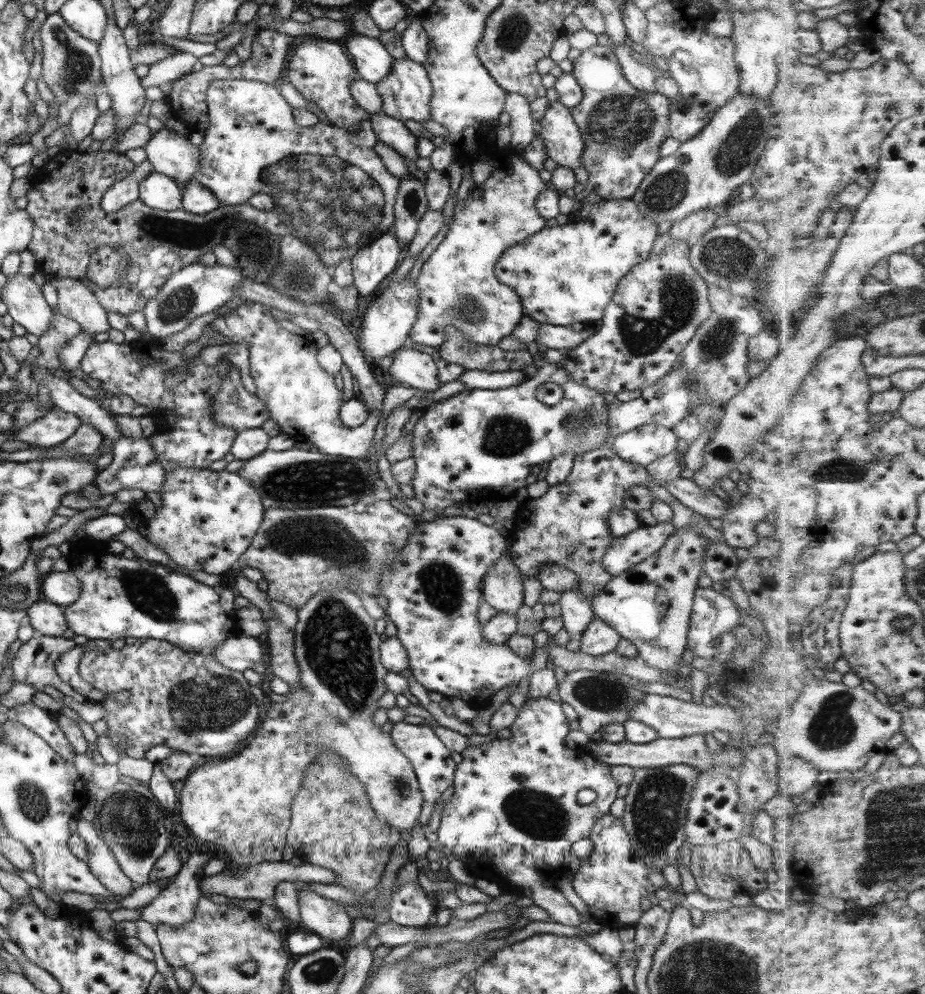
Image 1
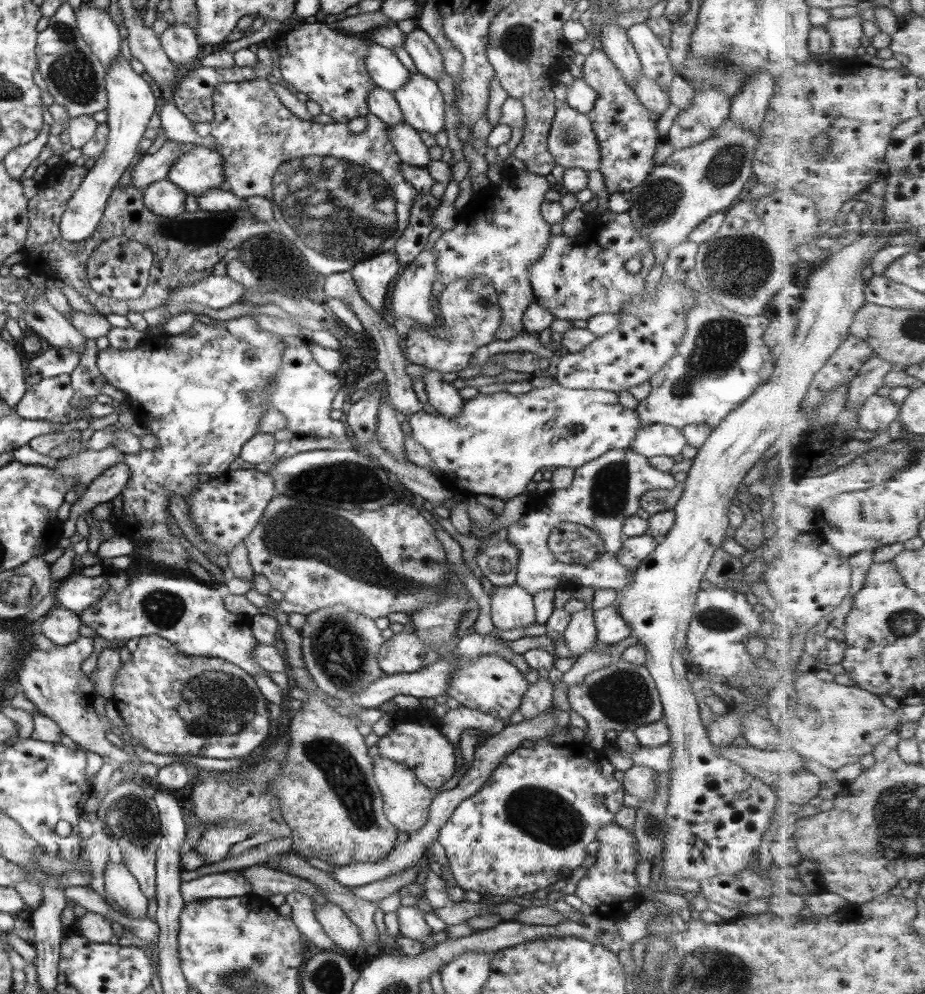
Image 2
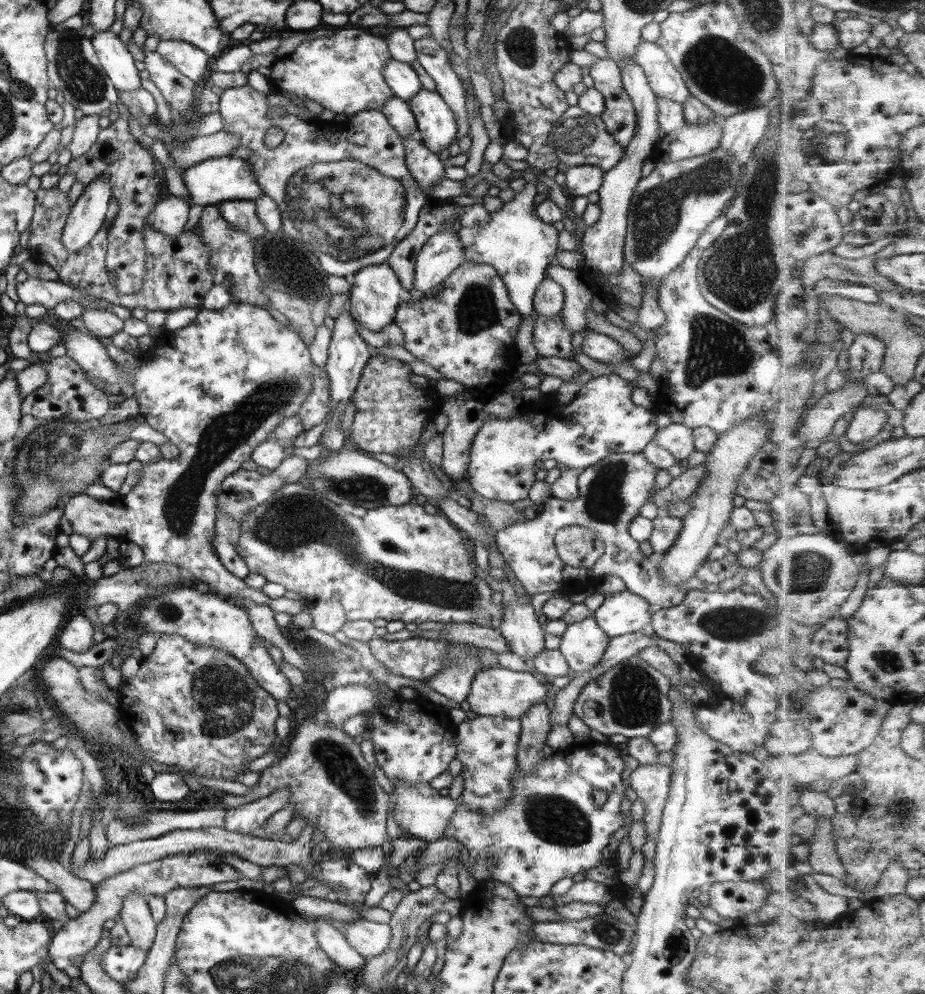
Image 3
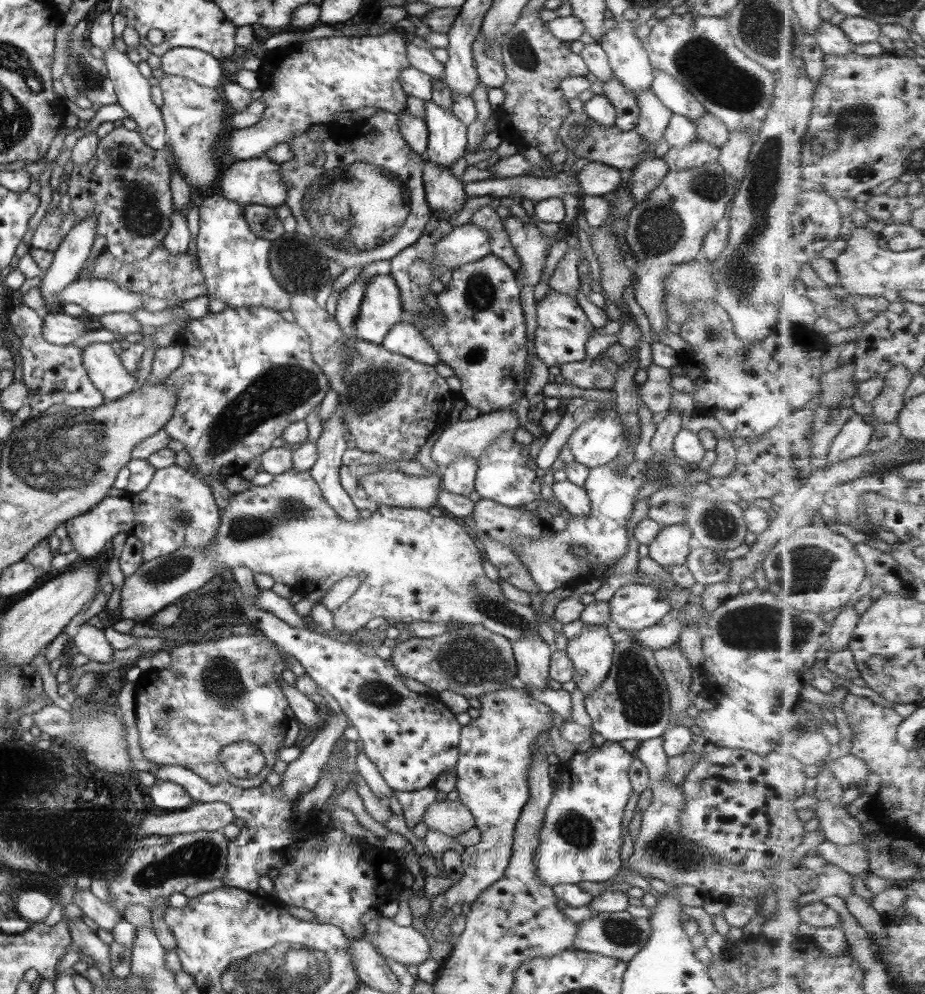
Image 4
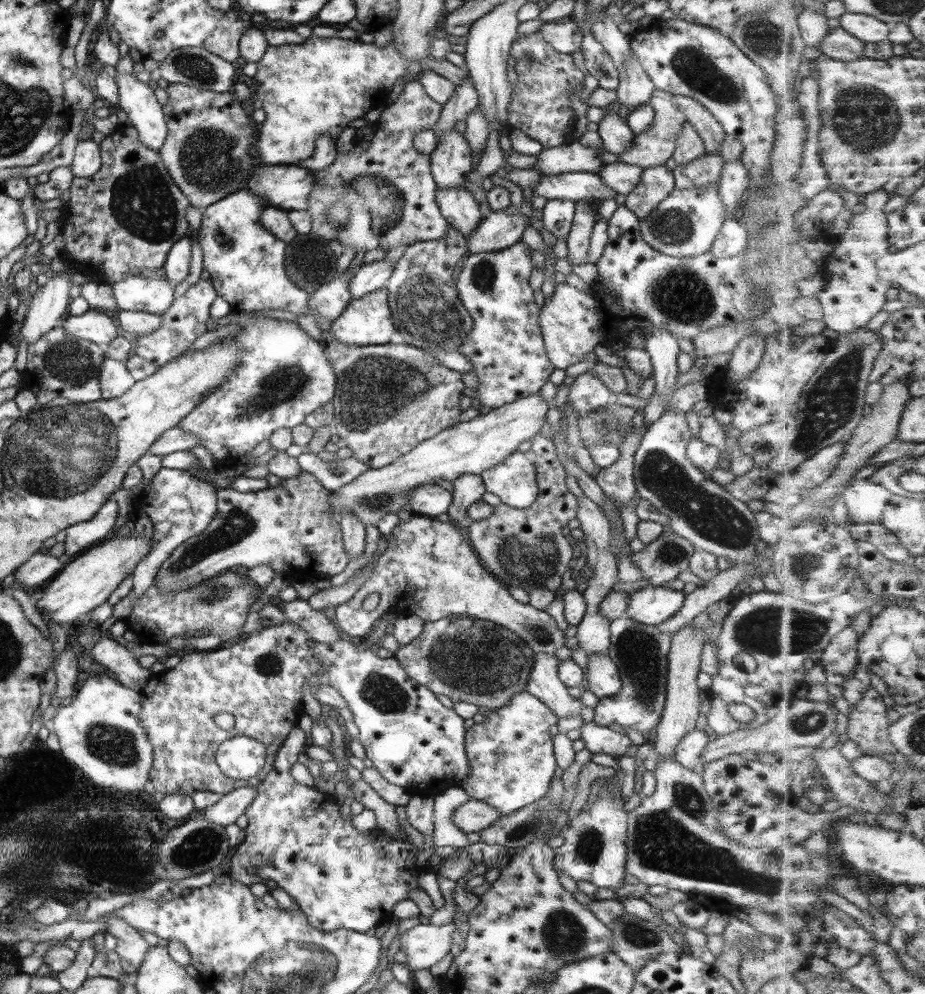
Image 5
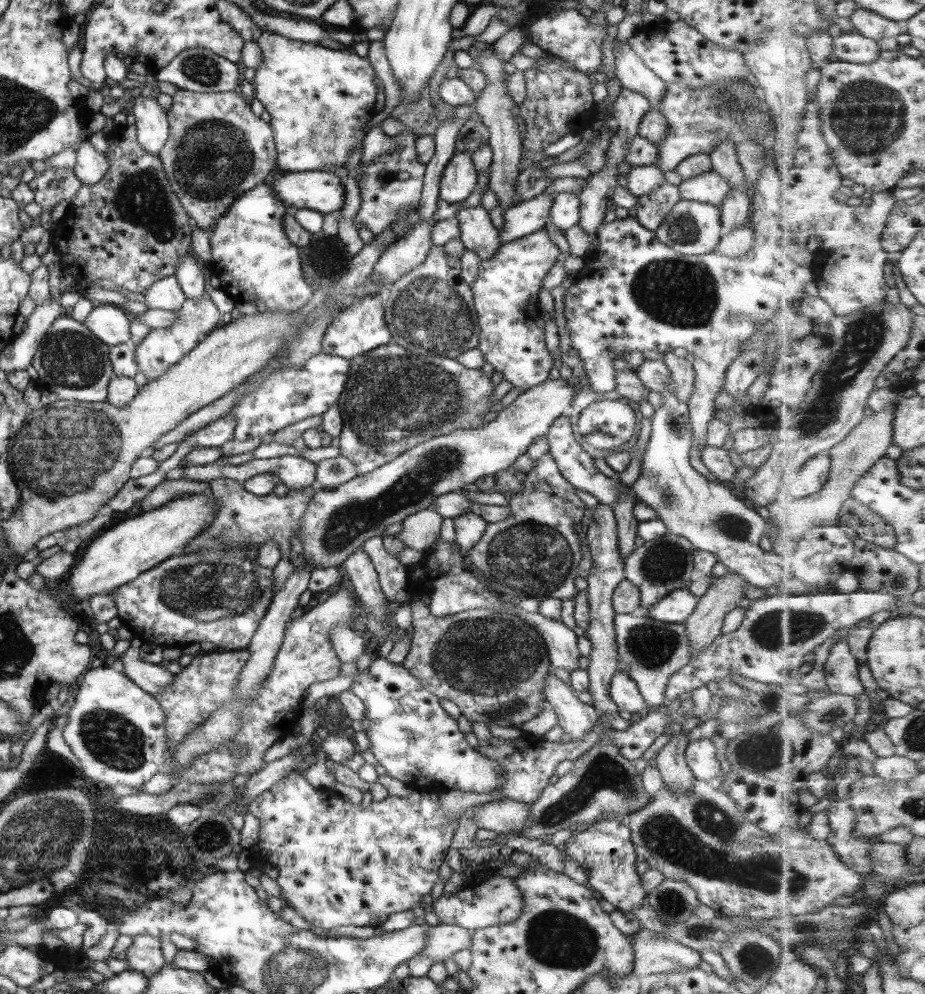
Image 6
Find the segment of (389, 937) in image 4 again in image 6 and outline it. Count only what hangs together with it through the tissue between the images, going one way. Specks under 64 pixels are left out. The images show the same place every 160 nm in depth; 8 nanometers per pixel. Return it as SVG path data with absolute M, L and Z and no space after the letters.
M439 922L424 934L424 947L420 954L430 958L449 959L457 950L470 946L471 932L457 925Z

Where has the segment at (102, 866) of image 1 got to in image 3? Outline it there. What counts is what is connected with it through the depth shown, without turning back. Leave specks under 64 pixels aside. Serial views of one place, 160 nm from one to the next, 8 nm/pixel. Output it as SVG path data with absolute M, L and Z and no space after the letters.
M130 892L121 900L117 920L120 920L130 938L129 945L147 952L156 933L146 898Z

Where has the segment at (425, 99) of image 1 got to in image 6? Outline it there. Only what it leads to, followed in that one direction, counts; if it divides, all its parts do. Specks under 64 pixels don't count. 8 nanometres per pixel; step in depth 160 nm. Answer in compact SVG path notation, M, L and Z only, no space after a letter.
M455 151L442 166L438 197L449 204L464 201L476 188L477 171L469 153Z

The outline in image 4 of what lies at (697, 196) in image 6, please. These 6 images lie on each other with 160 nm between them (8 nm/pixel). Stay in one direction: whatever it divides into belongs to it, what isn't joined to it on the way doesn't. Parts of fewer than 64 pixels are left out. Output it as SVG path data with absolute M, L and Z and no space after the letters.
M695 138L682 147L668 148L660 159L668 170L678 171L707 165L708 162L715 161L718 154L718 148L711 143Z

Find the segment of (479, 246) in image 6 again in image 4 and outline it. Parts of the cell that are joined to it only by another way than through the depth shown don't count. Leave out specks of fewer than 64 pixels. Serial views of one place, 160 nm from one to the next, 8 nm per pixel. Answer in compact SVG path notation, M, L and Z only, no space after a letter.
M425 158L421 172L424 197L431 211L441 209L454 213L465 202L464 183L451 175L447 167L433 164Z

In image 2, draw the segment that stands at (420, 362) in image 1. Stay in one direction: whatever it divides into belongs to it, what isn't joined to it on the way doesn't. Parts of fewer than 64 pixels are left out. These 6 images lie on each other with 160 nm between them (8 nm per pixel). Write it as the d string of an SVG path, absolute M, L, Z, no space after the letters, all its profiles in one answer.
M425 369L425 372L420 376L424 384L425 394L427 395L427 403L441 414L445 420L449 418L457 418L463 399L457 394L451 382L445 382L441 379L442 373L438 370Z

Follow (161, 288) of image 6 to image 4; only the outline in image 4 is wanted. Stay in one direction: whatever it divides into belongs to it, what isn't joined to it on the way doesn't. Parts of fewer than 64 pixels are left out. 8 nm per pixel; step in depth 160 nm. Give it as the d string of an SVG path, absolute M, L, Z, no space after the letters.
M75 279L57 292L60 306L73 304L81 307L91 316L103 314L130 313L143 308L143 297L129 293L121 286L103 279Z

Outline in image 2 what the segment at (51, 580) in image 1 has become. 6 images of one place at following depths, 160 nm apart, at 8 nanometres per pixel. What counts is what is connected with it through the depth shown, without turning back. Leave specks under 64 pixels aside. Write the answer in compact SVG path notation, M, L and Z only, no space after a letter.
M75 573L59 582L54 588L53 596L59 608L78 613L95 602L108 587L106 573L93 577Z

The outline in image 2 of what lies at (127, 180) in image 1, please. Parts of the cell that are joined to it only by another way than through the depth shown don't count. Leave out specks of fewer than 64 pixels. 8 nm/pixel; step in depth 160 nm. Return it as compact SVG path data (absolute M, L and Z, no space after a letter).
M167 138L155 153L141 155L133 162L128 184L142 190L149 183L165 179L168 166L180 155L181 145L182 143Z

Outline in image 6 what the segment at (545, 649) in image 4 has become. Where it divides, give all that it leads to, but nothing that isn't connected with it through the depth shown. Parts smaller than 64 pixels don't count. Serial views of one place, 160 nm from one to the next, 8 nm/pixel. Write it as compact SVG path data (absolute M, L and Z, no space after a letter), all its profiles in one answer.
M553 671L546 674L542 684L542 695L545 704L553 709L557 726L569 734L571 742L580 739L585 731L599 718L595 708L579 701L567 685L555 677Z

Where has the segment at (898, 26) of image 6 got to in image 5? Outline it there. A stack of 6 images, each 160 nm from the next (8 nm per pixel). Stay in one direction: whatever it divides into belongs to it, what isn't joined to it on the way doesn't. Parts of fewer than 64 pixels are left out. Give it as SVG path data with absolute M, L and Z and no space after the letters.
M846 12L839 20L841 28L865 43L877 43L887 40L893 26L870 14Z

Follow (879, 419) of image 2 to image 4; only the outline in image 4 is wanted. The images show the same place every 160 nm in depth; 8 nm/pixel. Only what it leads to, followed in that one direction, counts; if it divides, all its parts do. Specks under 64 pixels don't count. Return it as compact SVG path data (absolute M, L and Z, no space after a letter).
M855 414L850 422L842 428L842 432L834 438L828 457L830 462L841 462L859 456L871 442L874 426L867 424L861 414Z

